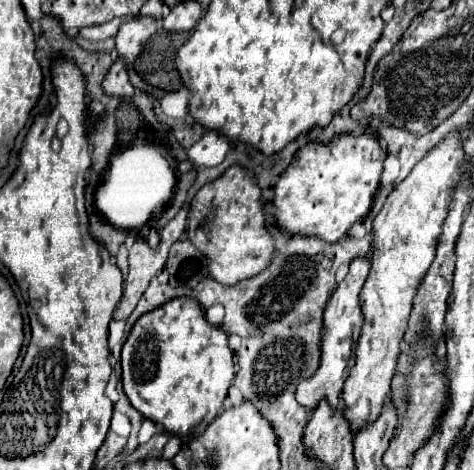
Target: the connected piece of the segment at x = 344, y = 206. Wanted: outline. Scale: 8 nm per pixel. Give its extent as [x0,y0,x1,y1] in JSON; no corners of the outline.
[274,130,386,244]

